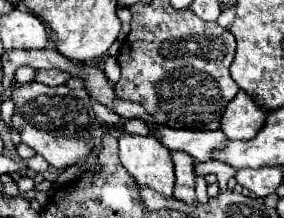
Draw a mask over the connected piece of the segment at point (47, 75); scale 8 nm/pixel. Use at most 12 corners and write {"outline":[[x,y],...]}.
{"outline":[[37,70],[35,82],[65,84],[71,76],[61,70]]}

